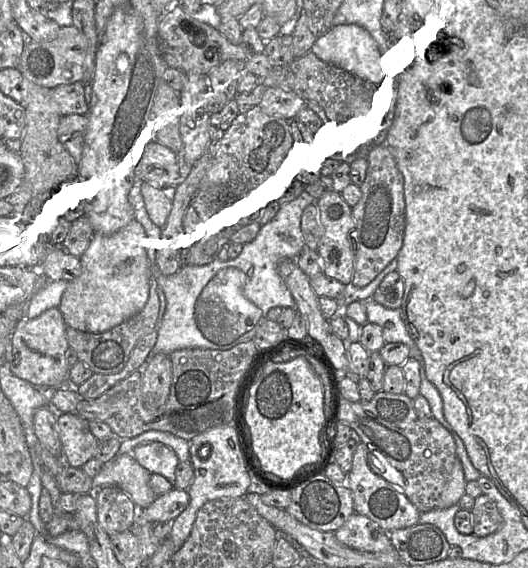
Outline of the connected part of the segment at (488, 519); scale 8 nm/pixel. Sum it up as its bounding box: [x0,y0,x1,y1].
[472,495,503,537]

